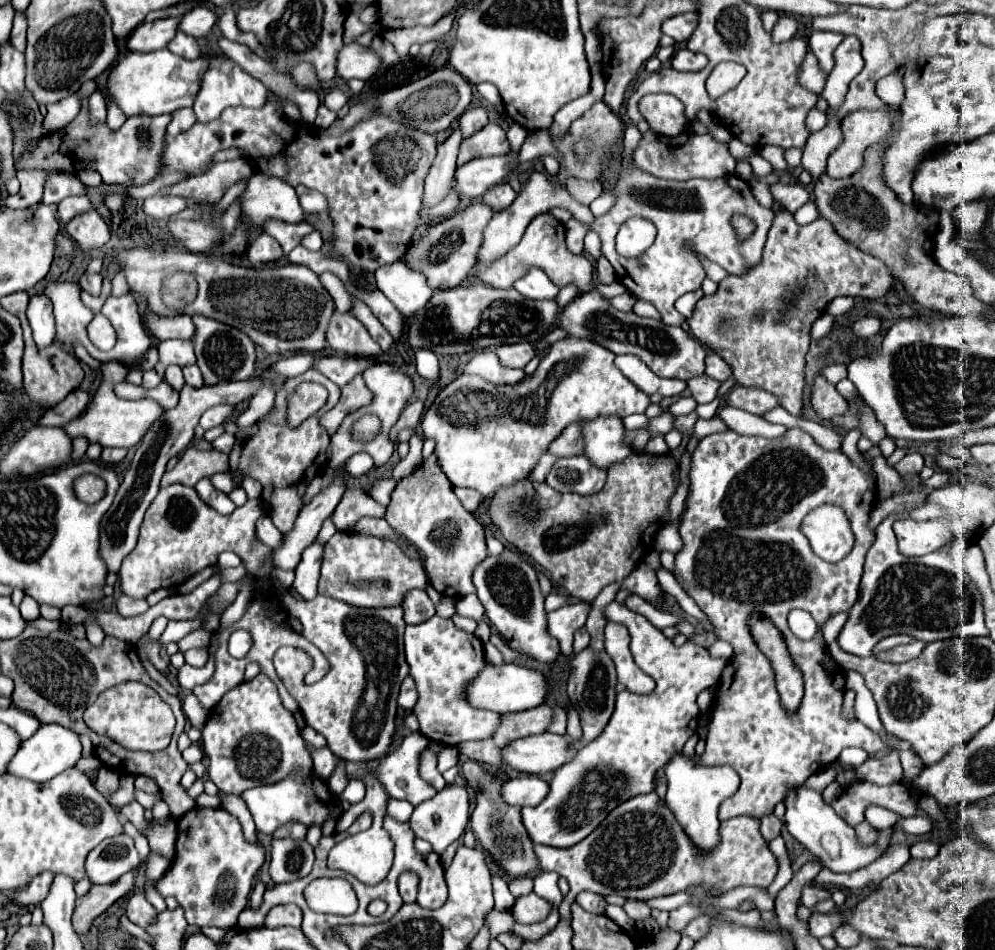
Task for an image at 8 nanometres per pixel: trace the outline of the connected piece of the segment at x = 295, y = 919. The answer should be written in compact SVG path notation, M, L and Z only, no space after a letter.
M295 904L277 905L267 913L265 927L301 927L301 909Z

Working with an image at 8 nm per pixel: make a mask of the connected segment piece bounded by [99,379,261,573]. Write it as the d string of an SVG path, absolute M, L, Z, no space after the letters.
M261 379L255 381L235 381L235 383L219 383L213 387L191 387L183 385L179 391L179 403L173 409L163 411L163 415L149 427L145 437L141 439L141 445L137 445L135 457L131 461L129 471L123 477L123 483L115 495L113 505L105 513L101 521L101 539L99 539L99 553L101 559L107 565L109 573L119 573L121 561L129 555L129 551L135 549L137 537L139 537L139 525L143 521L143 515L151 501L155 499L159 491L159 481L161 475L165 473L165 465L173 455L179 455L181 451L187 449L187 445L193 441L193 429L199 423L199 417L213 405L227 403L227 405L237 405L245 401L247 397L253 397L257 387L261 385Z

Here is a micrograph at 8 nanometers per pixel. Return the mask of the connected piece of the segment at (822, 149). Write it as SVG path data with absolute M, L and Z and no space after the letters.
M831 117L827 127L809 135L803 147L803 169L811 173L813 181L819 181L827 169L829 153L841 143L841 120Z

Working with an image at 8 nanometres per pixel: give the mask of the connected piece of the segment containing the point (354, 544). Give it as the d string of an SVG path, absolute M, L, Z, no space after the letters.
M351 531L335 533L325 543L319 579L319 593L325 597L333 597L355 607L389 607L401 605L403 595L415 587L427 587L423 563L411 559L397 543Z

